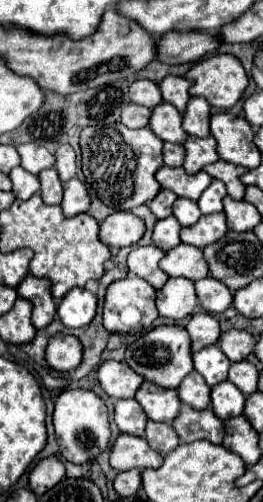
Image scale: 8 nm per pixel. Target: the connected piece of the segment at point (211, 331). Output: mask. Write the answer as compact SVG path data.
M194 314L186 326L186 332L190 334L192 340L192 352L198 352L200 348L218 342L220 338L220 328L218 320L210 314Z

